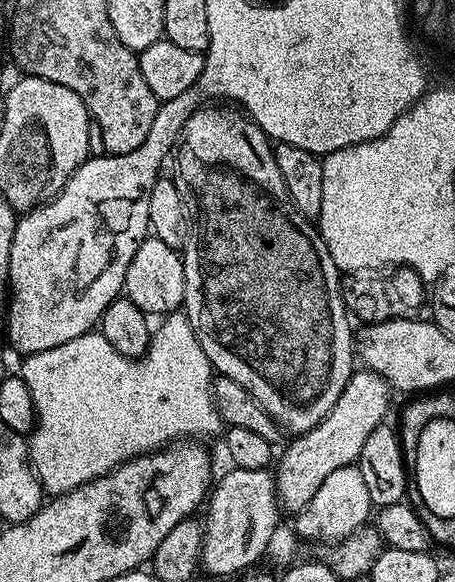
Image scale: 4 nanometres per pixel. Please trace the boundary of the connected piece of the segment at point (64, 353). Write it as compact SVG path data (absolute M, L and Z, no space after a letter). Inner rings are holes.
M176 312L168 314L162 319L163 322L151 335L151 343L146 354L141 358L126 358L105 340L102 332L90 332L83 334L77 339L69 340L68 343L59 347L49 348L48 351L28 354L22 359L23 371L21 377L29 388L29 396L33 400L35 409L35 424L29 435L29 449L31 452L31 464L35 468L35 474L39 477L39 483L43 486L48 495L58 496L77 488L86 482L92 482L95 478L105 476L110 470L115 470L118 466L130 460L139 458L143 454L152 454L154 450L161 450L165 446L170 446L172 442L180 440L207 440L210 434L218 435L221 430L221 419L215 410L215 398L211 395L211 384L213 381L213 367L211 361L205 356L193 328L187 322L186 314Z

